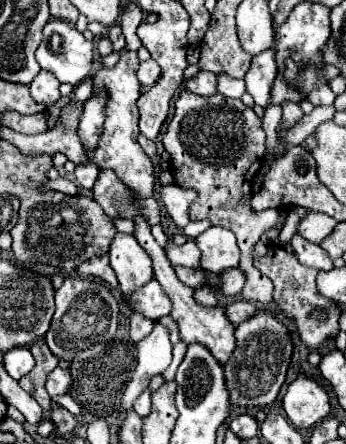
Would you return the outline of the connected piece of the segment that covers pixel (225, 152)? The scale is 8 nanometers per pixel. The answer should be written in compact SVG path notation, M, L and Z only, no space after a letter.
M182 90L174 102L174 116L162 134L162 144L172 158L170 172L174 184L198 192L198 198L188 210L190 220L208 220L212 226L222 226L236 234L240 246L238 268L246 276L242 296L258 308L272 306L272 282L252 266L254 244L268 228L276 226L280 218L278 210L256 212L250 206L252 182L260 172L266 152L266 134L260 118L240 100L222 94L204 98Z

